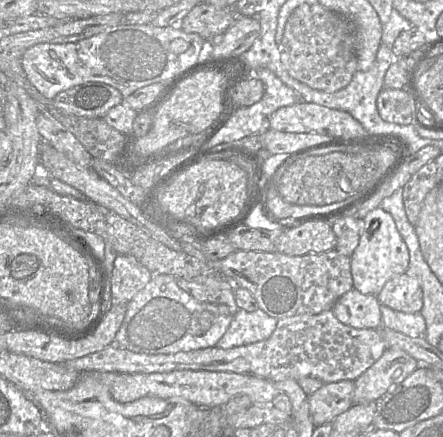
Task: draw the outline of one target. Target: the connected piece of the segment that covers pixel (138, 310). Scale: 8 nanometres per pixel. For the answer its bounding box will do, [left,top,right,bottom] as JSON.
[112,274,232,354]

